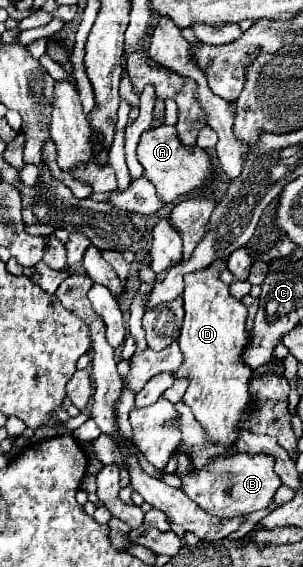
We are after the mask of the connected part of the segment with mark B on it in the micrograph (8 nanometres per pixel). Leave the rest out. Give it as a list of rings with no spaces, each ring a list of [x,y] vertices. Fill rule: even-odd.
[[[185,453],[179,455],[179,479],[183,481],[183,491],[209,515],[219,519],[231,519],[239,515],[247,515],[259,509],[269,507],[275,491],[281,487],[279,475],[273,471],[275,459],[269,455],[253,455],[253,453],[237,453],[227,457],[211,459],[205,469],[193,471],[189,465],[189,457]]]

